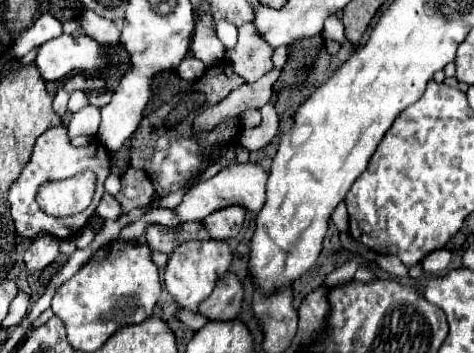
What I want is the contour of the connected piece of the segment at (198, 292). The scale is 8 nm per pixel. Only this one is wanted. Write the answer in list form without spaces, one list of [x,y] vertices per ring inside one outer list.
[[[189,240],[183,242],[169,258],[165,268],[165,288],[169,294],[175,296],[175,300],[181,304],[181,308],[187,308],[191,312],[197,312],[197,306],[201,300],[205,300],[217,278],[229,270],[233,252],[225,240]]]

